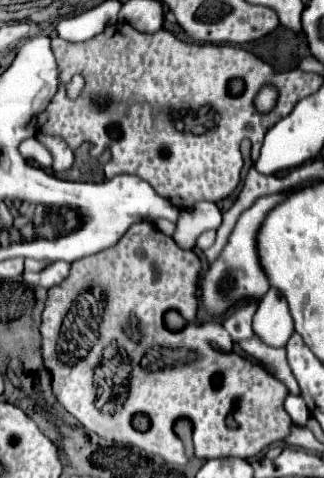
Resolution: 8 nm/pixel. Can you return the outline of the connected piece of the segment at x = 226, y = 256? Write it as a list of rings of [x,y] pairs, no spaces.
[[[286,195],[260,197],[250,209],[246,209],[246,213],[242,213],[242,217],[238,219],[238,225],[234,227],[234,233],[230,235],[226,249],[222,249],[218,259],[214,259],[214,263],[210,263],[210,267],[202,273],[202,277],[200,277],[202,303],[210,317],[214,317],[214,319],[222,317],[230,307],[234,307],[236,303],[240,303],[244,299],[260,301],[266,295],[266,291],[270,289],[268,279],[258,263],[258,255],[256,255],[256,231],[258,231],[262,219],[266,217],[266,213],[274,205],[278,205],[282,199],[286,199]]]

